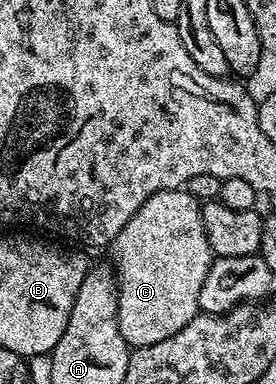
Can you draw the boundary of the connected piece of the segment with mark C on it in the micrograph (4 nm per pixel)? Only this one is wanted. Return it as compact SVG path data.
M183 187L164 189L151 195L151 199L147 199L131 219L127 219L127 227L115 235L111 246L111 265L118 283L117 318L119 331L129 346L163 343L163 339L171 339L175 331L183 331L183 327L197 316L199 287L203 287L203 279L207 279L207 271L215 259L211 243L207 241L207 231L203 231L201 206L202 202L195 200Z

